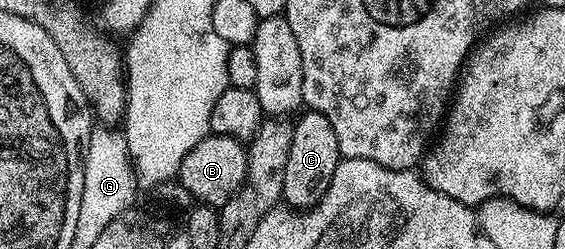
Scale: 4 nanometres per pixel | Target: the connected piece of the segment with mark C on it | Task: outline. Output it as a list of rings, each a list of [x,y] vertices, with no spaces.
[[[306,110],[297,119],[293,121],[292,147],[288,150],[288,166],[284,166],[282,200],[291,209],[309,210],[316,207],[324,198],[332,182],[332,174],[336,174],[338,161],[343,157],[340,154],[340,142],[336,142],[336,130],[332,130],[332,122],[328,122],[324,114]]]

